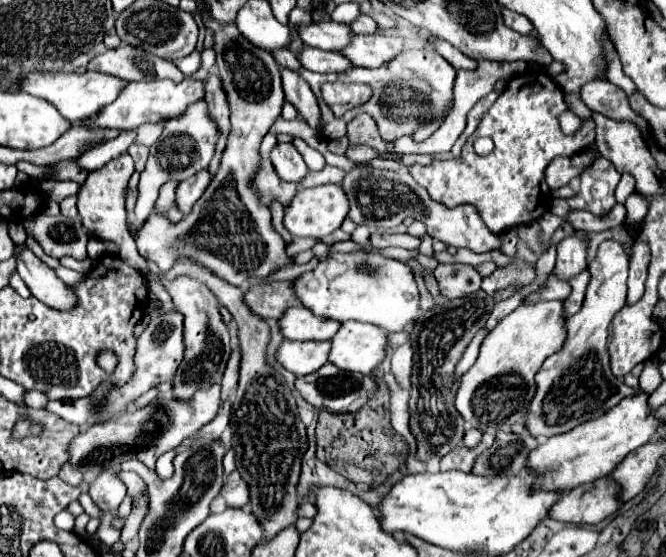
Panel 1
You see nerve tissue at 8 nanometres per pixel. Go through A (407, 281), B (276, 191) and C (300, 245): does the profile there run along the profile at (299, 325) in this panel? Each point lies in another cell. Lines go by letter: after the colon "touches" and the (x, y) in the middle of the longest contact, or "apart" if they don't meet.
A: touches (316, 316)
B: apart
C: apart

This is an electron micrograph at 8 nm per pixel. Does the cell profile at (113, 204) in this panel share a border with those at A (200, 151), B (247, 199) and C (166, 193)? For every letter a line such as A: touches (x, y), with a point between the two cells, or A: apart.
A: touches (128, 228)
B: touches (138, 251)
C: apart

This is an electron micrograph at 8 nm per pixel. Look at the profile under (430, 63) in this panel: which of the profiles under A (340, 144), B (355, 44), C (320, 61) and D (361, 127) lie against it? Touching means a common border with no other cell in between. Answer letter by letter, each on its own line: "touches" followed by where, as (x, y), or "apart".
A: touches (337, 137)
B: touches (376, 66)
C: touches (325, 73)
D: touches (376, 125)

